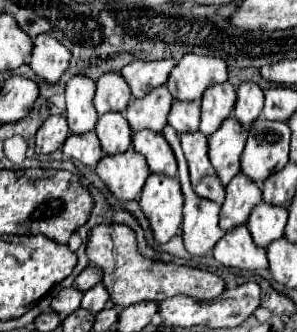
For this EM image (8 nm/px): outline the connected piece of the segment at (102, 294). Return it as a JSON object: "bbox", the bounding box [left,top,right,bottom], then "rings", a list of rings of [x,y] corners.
{"bbox":[81,283,109,315],"rings":[[[99,283],[99,285],[95,285],[95,287],[91,287],[89,291],[83,293],[81,307],[87,309],[87,311],[91,311],[95,315],[95,313],[99,313],[105,307],[107,301],[109,301],[109,295],[107,295],[105,287]]]}

